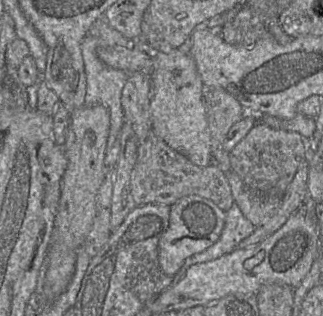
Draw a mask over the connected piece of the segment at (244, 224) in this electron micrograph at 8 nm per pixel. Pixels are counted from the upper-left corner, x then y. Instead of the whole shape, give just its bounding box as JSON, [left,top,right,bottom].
[175,204,256,281]

